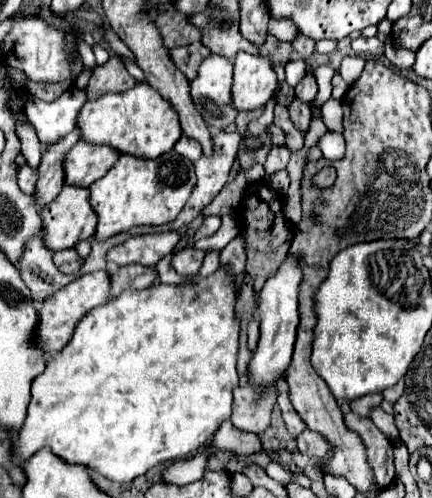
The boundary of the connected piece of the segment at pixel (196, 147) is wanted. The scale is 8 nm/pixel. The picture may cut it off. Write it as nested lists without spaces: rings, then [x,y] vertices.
[[[186,135],[180,137],[180,141],[176,143],[174,151],[178,151],[182,157],[186,157],[186,159],[190,159],[190,161],[196,161],[196,159],[202,157],[202,145],[200,145],[196,139],[190,139],[190,137],[186,137]]]

